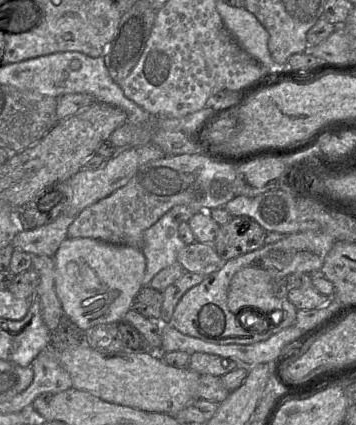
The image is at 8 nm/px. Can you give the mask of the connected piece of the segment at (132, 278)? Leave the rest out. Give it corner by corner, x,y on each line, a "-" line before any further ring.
67,238
53,258
56,295
64,314
83,331
99,324
121,322
143,287
146,257
142,250
131,246
94,238

